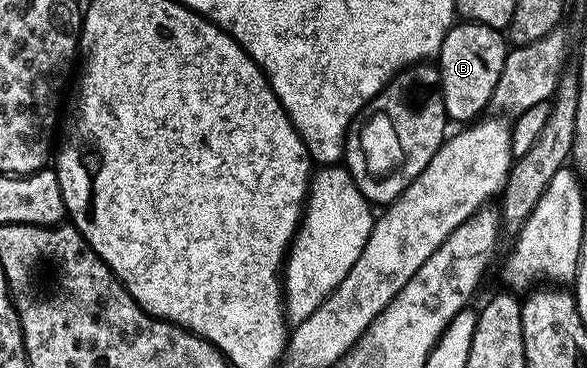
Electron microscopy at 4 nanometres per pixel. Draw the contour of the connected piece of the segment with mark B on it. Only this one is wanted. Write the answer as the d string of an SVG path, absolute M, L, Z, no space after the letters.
M470 20L452 25L437 55L439 89L443 92L445 112L452 123L474 123L484 113L482 110L490 107L497 80L501 80L505 68L508 49L504 35L496 27Z

